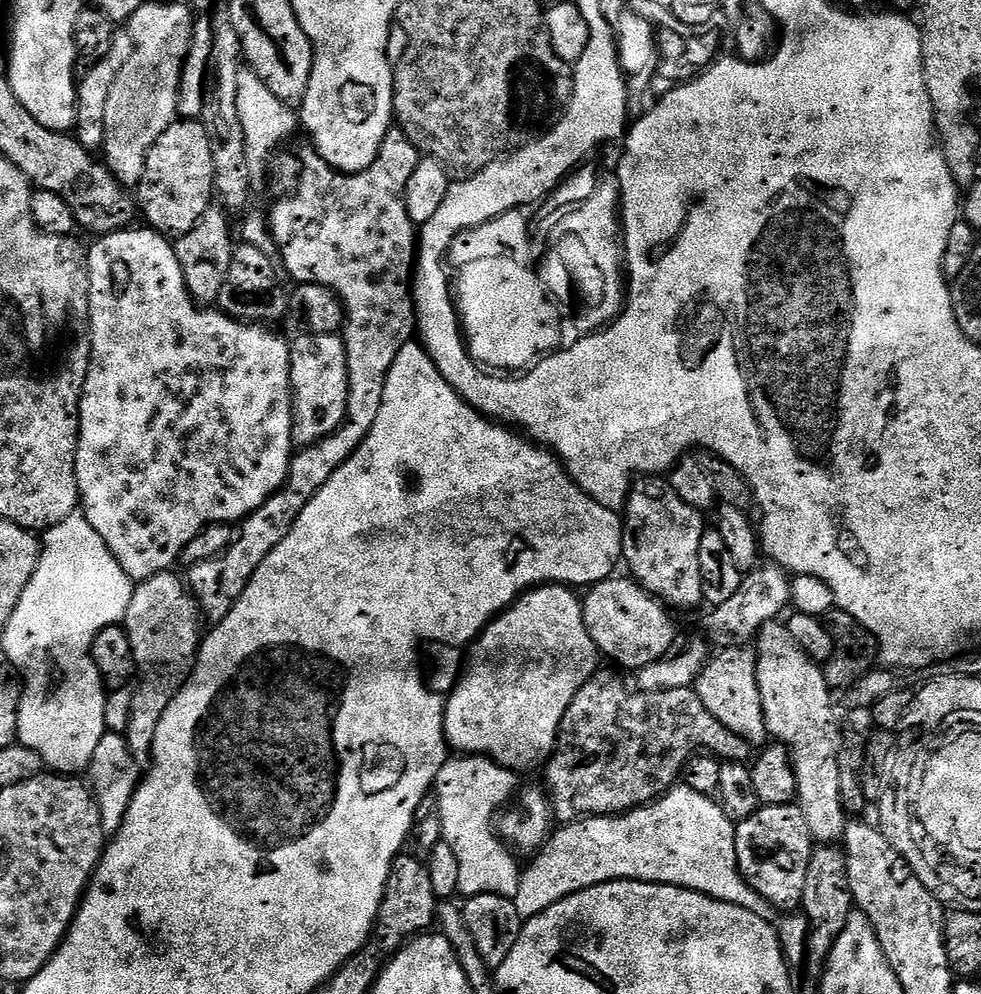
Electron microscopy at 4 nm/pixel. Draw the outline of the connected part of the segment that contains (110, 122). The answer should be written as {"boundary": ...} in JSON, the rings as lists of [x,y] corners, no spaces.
{"boundary":[[[146,2],[127,21],[126,32],[132,37],[130,62],[122,66],[110,98],[106,98],[103,163],[121,185],[139,185],[148,151],[177,119],[176,103],[180,75],[190,46],[194,12],[187,3],[152,4]]]}

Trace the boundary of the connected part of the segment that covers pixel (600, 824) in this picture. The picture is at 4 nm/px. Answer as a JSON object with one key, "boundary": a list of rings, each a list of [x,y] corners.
{"boundary":[[[677,786],[670,791],[664,793],[658,800],[652,801],[650,804],[645,804],[642,808],[634,808],[630,812],[625,812],[619,816],[589,816],[582,820],[565,823],[563,826],[557,827],[549,836],[544,844],[544,847],[539,852],[531,857],[532,865],[523,869],[520,877],[520,885],[518,886],[518,894],[515,896],[515,902],[518,906],[518,914],[521,921],[529,920],[532,916],[542,914],[550,906],[554,906],[562,898],[566,898],[575,892],[586,890],[590,886],[598,886],[605,884],[611,880],[641,880],[647,884],[673,884],[679,888],[689,888],[695,892],[701,892],[707,896],[712,896],[716,900],[721,900],[727,904],[737,904],[746,910],[750,910],[754,914],[758,914],[764,920],[772,920],[774,916],[774,909],[772,904],[766,898],[759,896],[749,884],[744,880],[744,875],[740,872],[740,867],[736,861],[736,824],[733,817],[729,816],[724,811],[723,807],[713,797],[703,796],[698,794],[694,789],[687,786]]]}

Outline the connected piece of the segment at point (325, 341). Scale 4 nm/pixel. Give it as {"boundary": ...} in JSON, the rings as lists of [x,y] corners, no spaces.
{"boundary":[[[300,334],[292,345],[292,443],[297,449],[308,448],[334,434],[348,419],[348,367],[346,366],[346,346],[340,334],[313,336]]]}

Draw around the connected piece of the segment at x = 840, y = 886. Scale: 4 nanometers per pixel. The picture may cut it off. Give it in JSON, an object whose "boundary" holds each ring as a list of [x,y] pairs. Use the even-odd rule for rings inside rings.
{"boundary":[[[817,843],[812,850],[810,866],[806,866],[806,886],[802,890],[802,912],[810,931],[806,941],[806,964],[823,969],[832,955],[836,941],[846,930],[850,914],[854,911],[850,894],[850,874],[846,874],[844,849],[839,843]]]}

